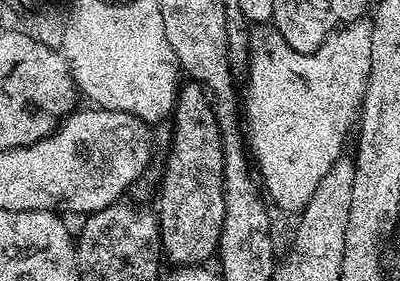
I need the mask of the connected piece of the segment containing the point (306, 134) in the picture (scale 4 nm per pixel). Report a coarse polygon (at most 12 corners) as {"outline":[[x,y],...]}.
{"outline":[[365,31],[325,51],[250,34],[247,133],[268,198],[305,210],[358,126]]}

